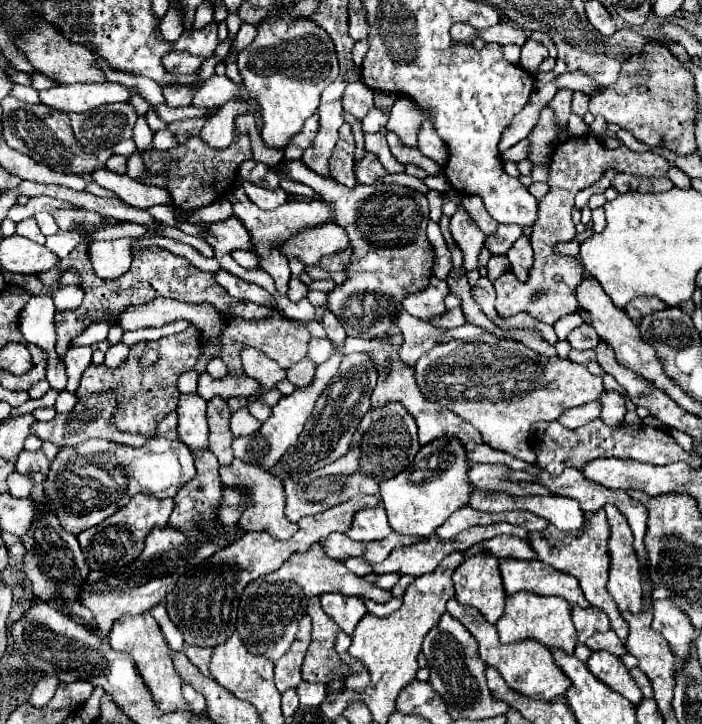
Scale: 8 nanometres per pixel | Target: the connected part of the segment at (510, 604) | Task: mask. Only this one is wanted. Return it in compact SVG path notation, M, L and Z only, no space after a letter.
M515 593L505 601L505 611L501 619L495 623L499 631L499 639L503 643L515 643L521 639L537 639L549 649L561 649L567 655L573 655L577 645L577 633L571 621L571 605L561 597L541 597L533 593Z

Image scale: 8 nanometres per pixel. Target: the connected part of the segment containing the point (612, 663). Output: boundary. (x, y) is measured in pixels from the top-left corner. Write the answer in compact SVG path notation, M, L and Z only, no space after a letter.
M595 651L587 661L587 667L597 679L601 679L605 685L621 693L623 697L627 697L633 705L639 705L643 701L641 689L629 675L629 669L623 665L621 657L613 657L611 653L605 651Z

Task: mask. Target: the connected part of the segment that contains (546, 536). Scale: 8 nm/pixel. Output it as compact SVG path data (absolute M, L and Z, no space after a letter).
M599 509L595 513L585 513L585 525L577 533L557 531L555 525L547 525L547 529L543 529L543 531L529 533L529 543L537 551L539 561L545 561L545 563L557 567L559 571L577 577L579 587L585 593L585 599L593 607L599 607L599 609L603 609L607 613L607 617L611 621L611 629L625 641L625 637L627 637L627 623L623 621L615 601L611 599L611 595L605 589L607 577L609 577L609 571L607 571L609 569L607 539L609 539L609 525L607 525L607 517L605 517L603 509Z

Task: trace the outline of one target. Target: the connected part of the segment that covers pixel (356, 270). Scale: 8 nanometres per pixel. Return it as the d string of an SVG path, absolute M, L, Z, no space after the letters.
M299 159L277 163L275 167L269 167L269 171L309 185L315 193L319 193L315 199L321 197L321 201L333 205L333 215L337 217L335 223L349 233L353 255L349 267L345 269L347 279L335 287L333 293L327 293L329 309L337 319L341 319L347 335L371 339L389 333L393 327L393 317L401 309L401 301L409 293L421 291L429 285L433 251L425 235L429 221L427 197L401 185L359 183L355 189L347 189L337 181L329 181L317 175Z

